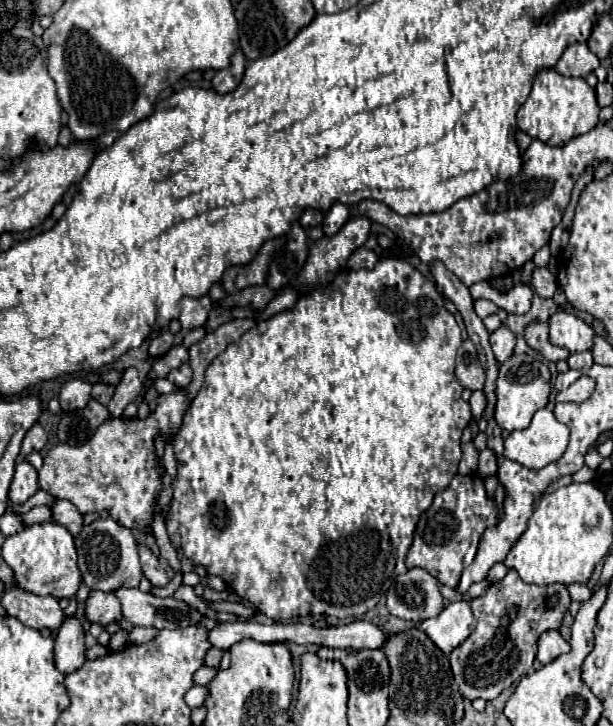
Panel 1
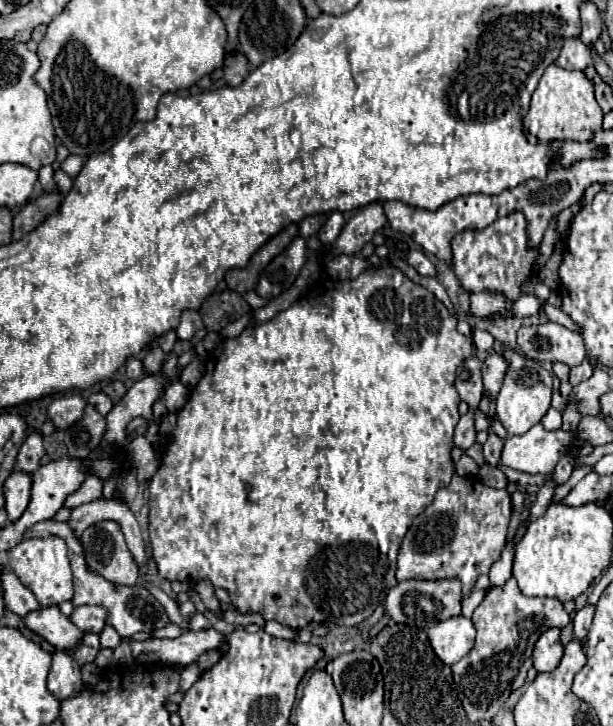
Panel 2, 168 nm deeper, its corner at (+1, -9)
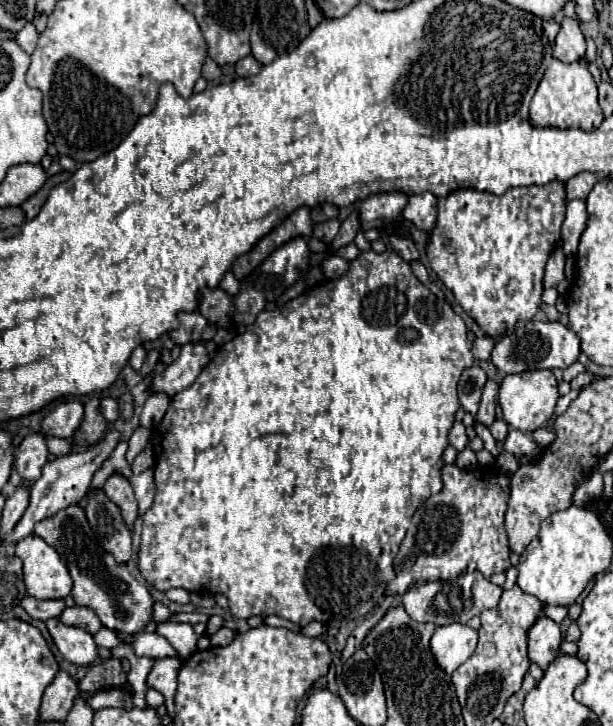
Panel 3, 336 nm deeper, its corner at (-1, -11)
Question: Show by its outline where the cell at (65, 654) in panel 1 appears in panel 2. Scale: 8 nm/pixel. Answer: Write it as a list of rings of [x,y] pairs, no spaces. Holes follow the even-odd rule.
[[[56,650],[52,654],[52,668],[48,674],[48,690],[58,700],[76,696],[82,690],[80,666],[68,650]]]

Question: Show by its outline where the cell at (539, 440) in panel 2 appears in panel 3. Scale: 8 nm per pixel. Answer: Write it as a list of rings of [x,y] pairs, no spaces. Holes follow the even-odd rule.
[[[510,430],[506,440],[504,440],[504,448],[508,452],[512,452],[514,456],[520,456],[520,454],[526,454],[530,458],[536,458],[538,456],[538,448],[536,444],[520,430]]]

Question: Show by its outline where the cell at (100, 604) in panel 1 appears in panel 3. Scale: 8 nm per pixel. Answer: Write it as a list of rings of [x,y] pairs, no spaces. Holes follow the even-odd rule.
[[[74,606],[74,608],[66,608],[60,614],[60,620],[66,626],[78,626],[90,634],[96,634],[102,628],[102,622],[98,620],[98,616],[90,610],[90,608],[82,608],[82,606]]]

